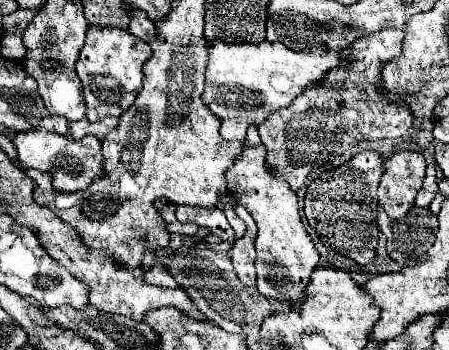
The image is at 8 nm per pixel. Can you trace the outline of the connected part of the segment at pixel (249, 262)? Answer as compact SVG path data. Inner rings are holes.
M237 206L237 216L247 224L247 232L243 238L235 241L234 247L228 252L241 284L255 286L255 238L257 238L257 224L247 212L245 206Z

